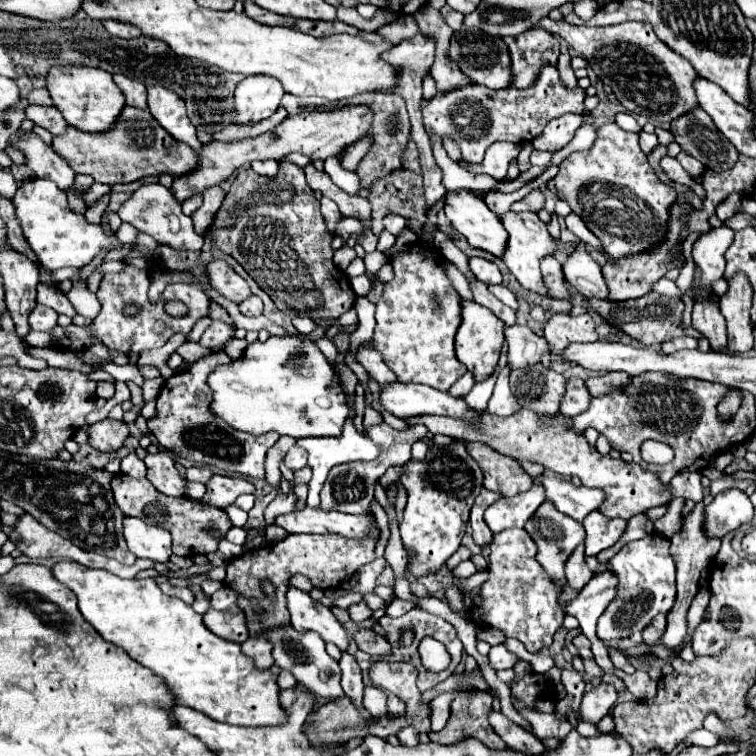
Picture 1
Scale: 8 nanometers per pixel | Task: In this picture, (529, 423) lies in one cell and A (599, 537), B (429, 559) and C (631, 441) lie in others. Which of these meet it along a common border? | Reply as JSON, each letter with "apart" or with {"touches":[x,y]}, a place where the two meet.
{"A":{"touches":[611,517]},"B":{"touches":[461,439]},"C":{"touches":[650,471]}}

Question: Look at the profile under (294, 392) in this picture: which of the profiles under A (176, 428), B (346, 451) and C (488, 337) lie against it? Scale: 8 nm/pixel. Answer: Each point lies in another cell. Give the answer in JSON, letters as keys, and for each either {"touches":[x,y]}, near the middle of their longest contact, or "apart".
{"A":{"touches":[222,417]},"B":{"touches":[328,436]},"C":"apart"}

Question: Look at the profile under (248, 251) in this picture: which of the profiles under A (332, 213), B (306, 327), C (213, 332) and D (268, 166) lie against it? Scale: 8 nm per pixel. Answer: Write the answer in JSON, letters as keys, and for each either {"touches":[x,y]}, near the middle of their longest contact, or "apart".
{"A":{"touches":[324,219]},"B":{"touches":[301,316]},"C":"apart","D":{"touches":[264,174]}}

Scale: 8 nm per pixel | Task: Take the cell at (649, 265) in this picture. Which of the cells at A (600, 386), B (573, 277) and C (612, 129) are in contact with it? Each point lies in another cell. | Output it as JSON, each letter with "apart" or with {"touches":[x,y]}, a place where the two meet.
{"A":"apart","B":{"touches":[605,282]},"C":{"touches":[654,246]}}

